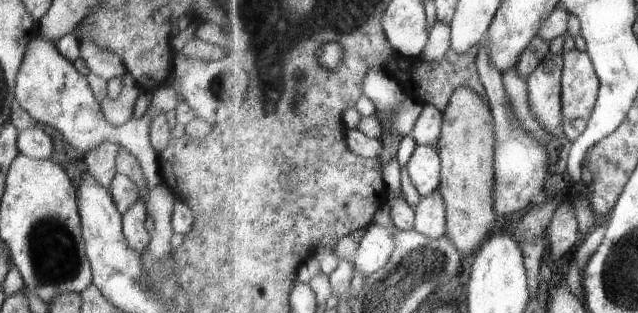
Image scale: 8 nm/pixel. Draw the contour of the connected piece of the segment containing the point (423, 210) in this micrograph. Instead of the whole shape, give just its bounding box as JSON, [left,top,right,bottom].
[415,189,448,239]

